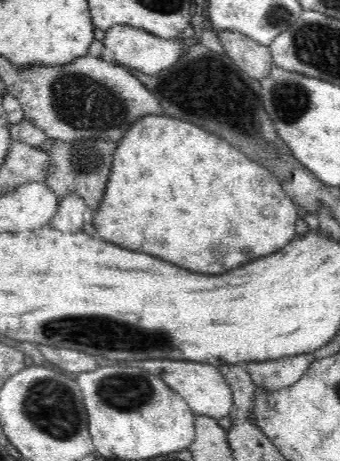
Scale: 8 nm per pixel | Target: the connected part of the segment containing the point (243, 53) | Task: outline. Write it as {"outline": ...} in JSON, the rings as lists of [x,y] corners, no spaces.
{"outline":[[[226,30],[217,33],[224,53],[250,77],[263,80],[271,70],[273,62],[269,46],[260,45],[242,33]]]}

